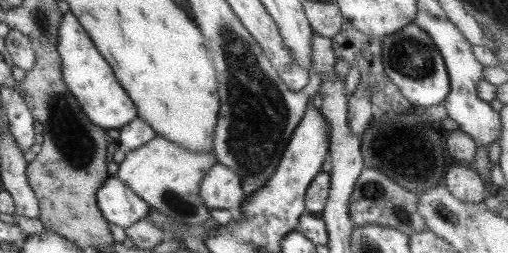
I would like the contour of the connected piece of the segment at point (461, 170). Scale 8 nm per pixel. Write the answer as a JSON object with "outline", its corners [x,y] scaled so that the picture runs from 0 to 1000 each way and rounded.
{"outline":[[[902,648],[876,688],[880,755],[911,802],[947,802],[965,771],[931,648]]]}

